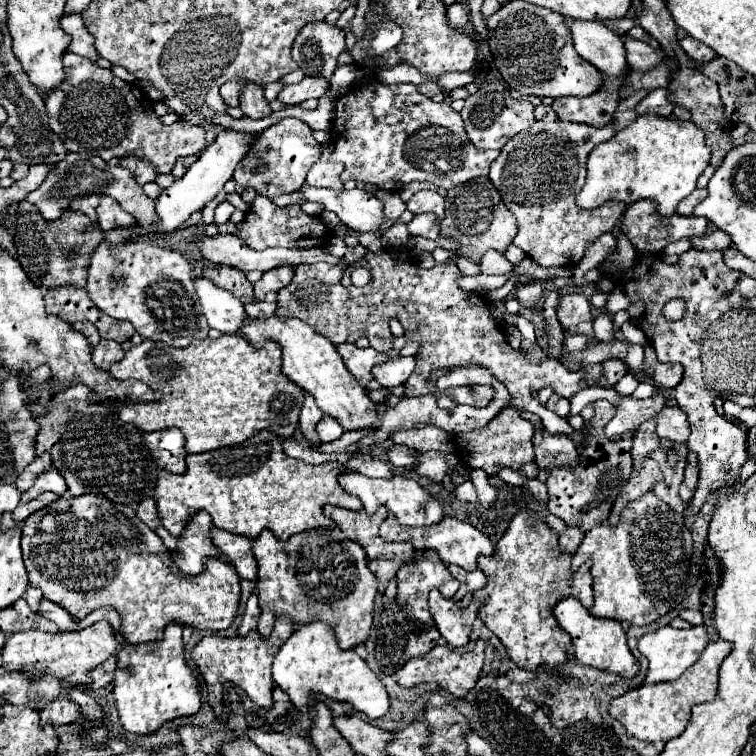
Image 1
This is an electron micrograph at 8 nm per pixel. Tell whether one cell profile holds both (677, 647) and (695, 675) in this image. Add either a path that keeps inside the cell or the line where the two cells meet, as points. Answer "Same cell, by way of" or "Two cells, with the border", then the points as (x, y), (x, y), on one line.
Two cells, with the border (641, 685), (652, 685), (677, 680), (690, 666), (693, 666), (698, 661), (702, 650), (709, 643)

